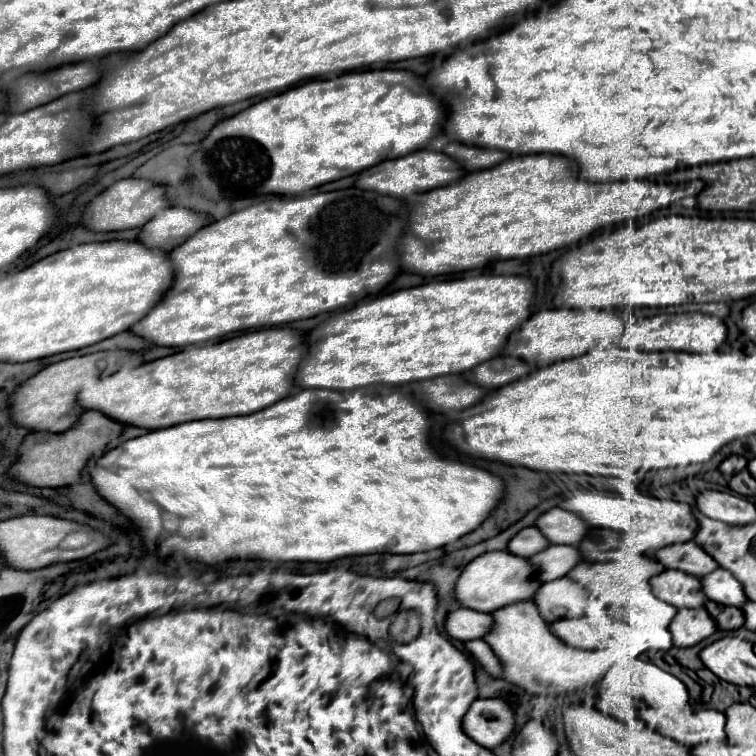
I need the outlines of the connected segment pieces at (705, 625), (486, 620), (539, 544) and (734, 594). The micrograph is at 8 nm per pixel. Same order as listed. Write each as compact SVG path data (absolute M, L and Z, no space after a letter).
M680 608L672 620L670 634L676 648L688 648L716 632L716 622L706 608Z
M456 608L448 614L444 624L448 636L456 640L476 640L484 638L492 628L492 616L484 612L472 612L468 608Z
M536 526L530 528L522 528L510 542L508 542L508 550L516 556L522 558L530 558L536 552L544 550L548 546L548 540L542 536L542 532Z
M716 568L716 572L702 576L700 584L704 584L704 592L706 592L708 600L714 600L718 604L742 606L746 602L742 584L724 568Z

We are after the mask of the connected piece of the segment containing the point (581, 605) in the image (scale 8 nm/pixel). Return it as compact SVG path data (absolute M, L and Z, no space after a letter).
M568 576L546 582L536 592L536 606L544 620L550 624L560 618L576 618L584 614L586 590L572 582Z

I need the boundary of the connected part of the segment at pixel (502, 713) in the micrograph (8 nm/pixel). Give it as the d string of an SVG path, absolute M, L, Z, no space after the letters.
M502 698L474 700L462 720L462 730L480 746L492 750L514 730L514 714Z

